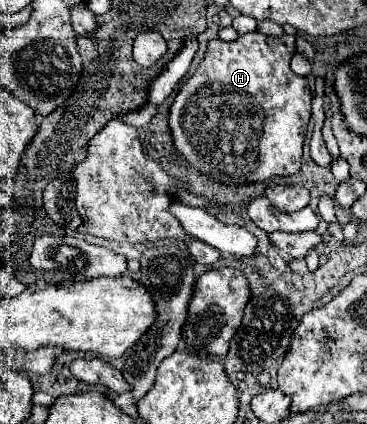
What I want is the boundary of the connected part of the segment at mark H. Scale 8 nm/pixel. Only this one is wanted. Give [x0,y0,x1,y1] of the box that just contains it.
[170,31,310,183]

